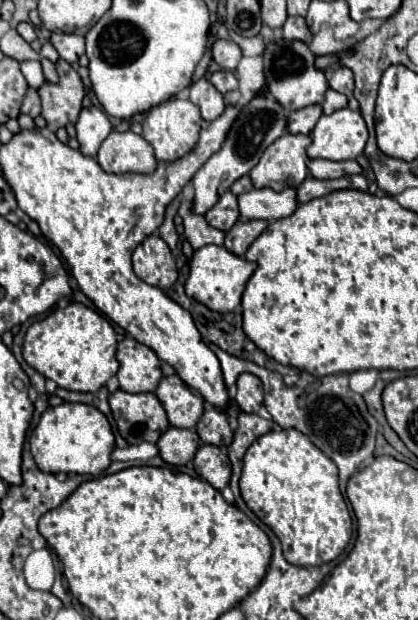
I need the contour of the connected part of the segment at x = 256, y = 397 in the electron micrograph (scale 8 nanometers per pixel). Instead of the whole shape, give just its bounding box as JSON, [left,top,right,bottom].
[236,373,262,413]

